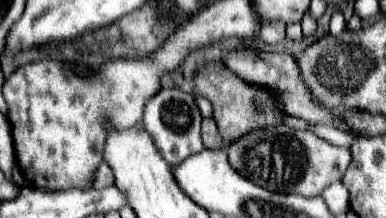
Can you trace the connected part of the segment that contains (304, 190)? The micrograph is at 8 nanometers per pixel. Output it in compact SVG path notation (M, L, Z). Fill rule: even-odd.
M266 126L252 130L228 146L230 164L250 182L270 190L298 196L318 196L326 186L342 180L348 164L350 150L334 146L314 132L294 130L290 126Z

